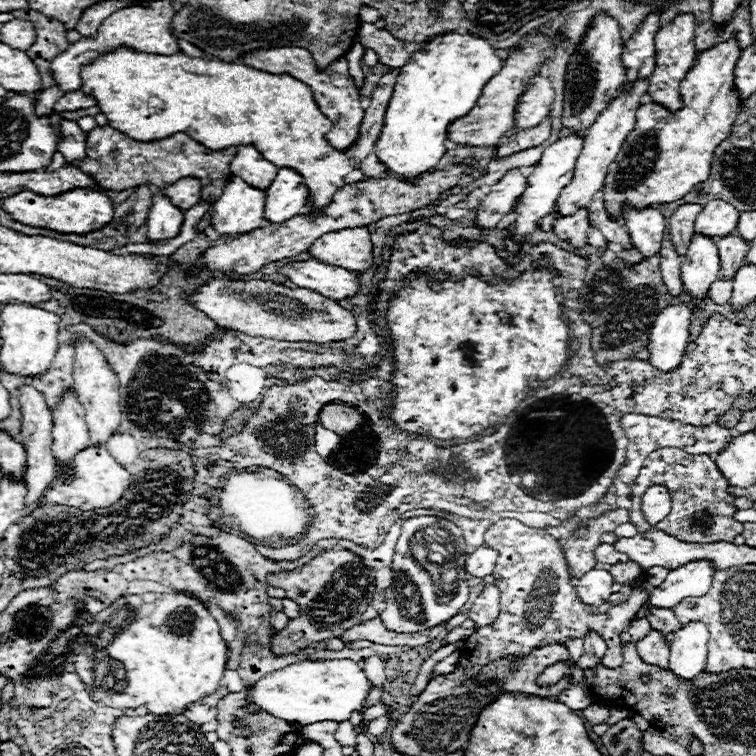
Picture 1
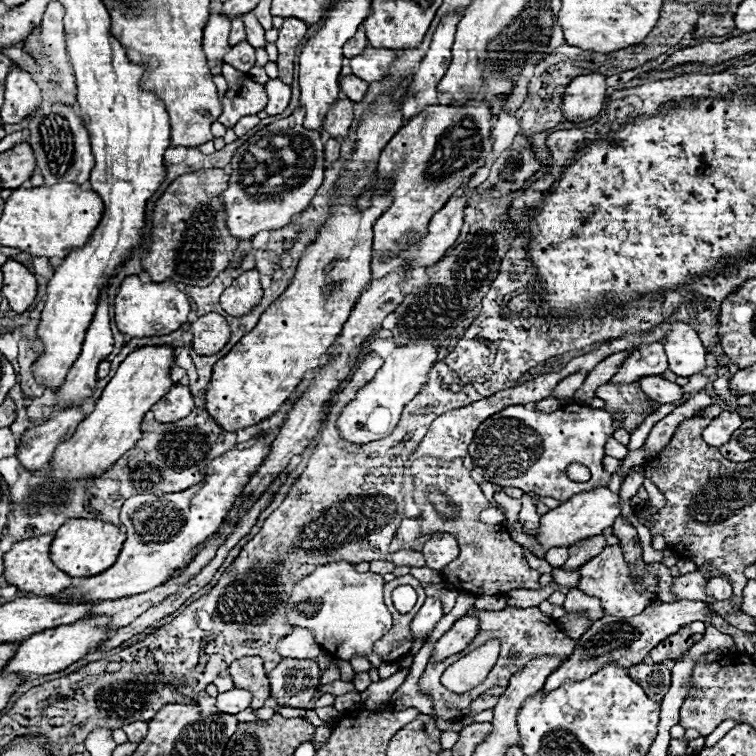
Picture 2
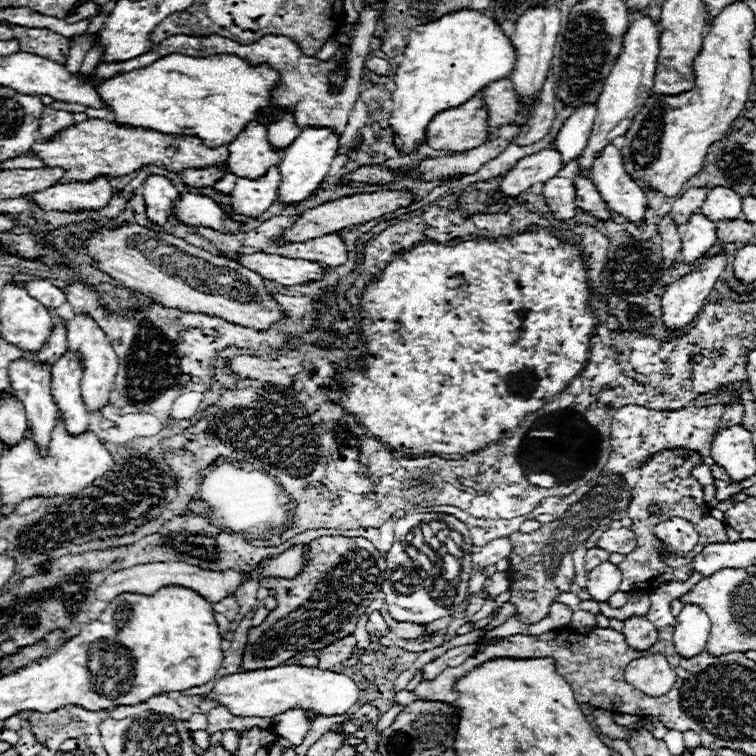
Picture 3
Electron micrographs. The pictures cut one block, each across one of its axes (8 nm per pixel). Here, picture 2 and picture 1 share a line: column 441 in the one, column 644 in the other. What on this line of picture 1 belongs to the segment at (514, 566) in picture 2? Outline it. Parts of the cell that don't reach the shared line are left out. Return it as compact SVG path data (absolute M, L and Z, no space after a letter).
M660 448L660 450L654 450L644 460L644 466L632 488L632 508L630 508L630 522L640 532L648 532L652 528L640 510L640 506L642 506L640 498L650 484L664 484L670 488L670 494L672 494L672 510L664 520L660 520L656 524L658 530L662 530L678 540L686 540L686 542L694 542L694 544L714 544L714 542L722 542L722 540L732 542L738 534L742 534L744 524L734 520L734 514L738 510L734 506L736 496L728 494L730 482L722 476L722 472L718 472L718 468L710 456L706 456L706 454L692 456L678 448Z

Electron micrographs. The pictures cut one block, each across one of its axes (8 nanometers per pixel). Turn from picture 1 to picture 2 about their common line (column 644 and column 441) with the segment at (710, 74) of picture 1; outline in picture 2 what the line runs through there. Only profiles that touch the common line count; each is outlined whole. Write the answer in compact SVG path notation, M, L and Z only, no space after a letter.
M468 100L468 104L436 104L432 108L426 108L420 112L420 116L408 120L398 134L388 142L388 146L382 150L378 160L378 178L388 178L392 182L390 194L394 196L392 206L376 220L374 226L374 258L386 258L384 262L390 262L392 256L396 256L402 248L410 244L406 238L408 232L414 232L414 236L424 236L428 220L448 202L452 192L464 184L466 178L470 178L478 168L486 164L486 158L492 154L492 110L490 104L484 104L484 100Z

